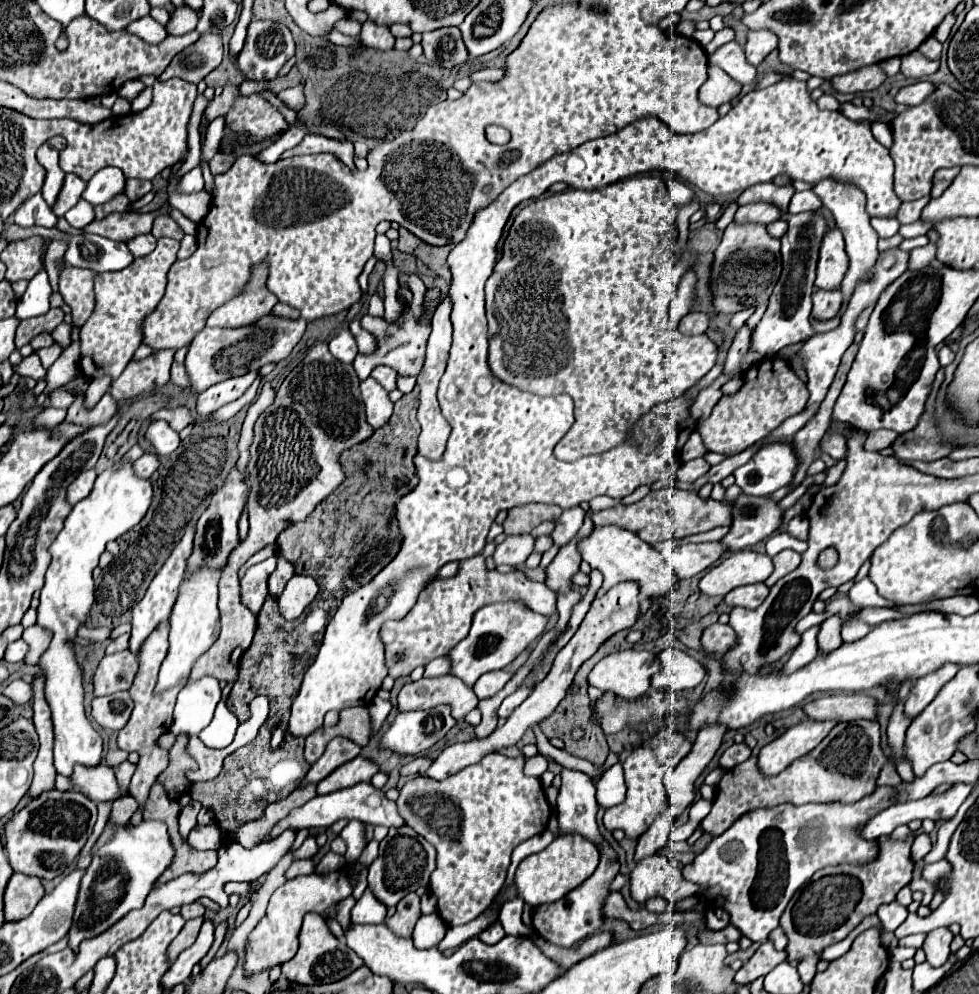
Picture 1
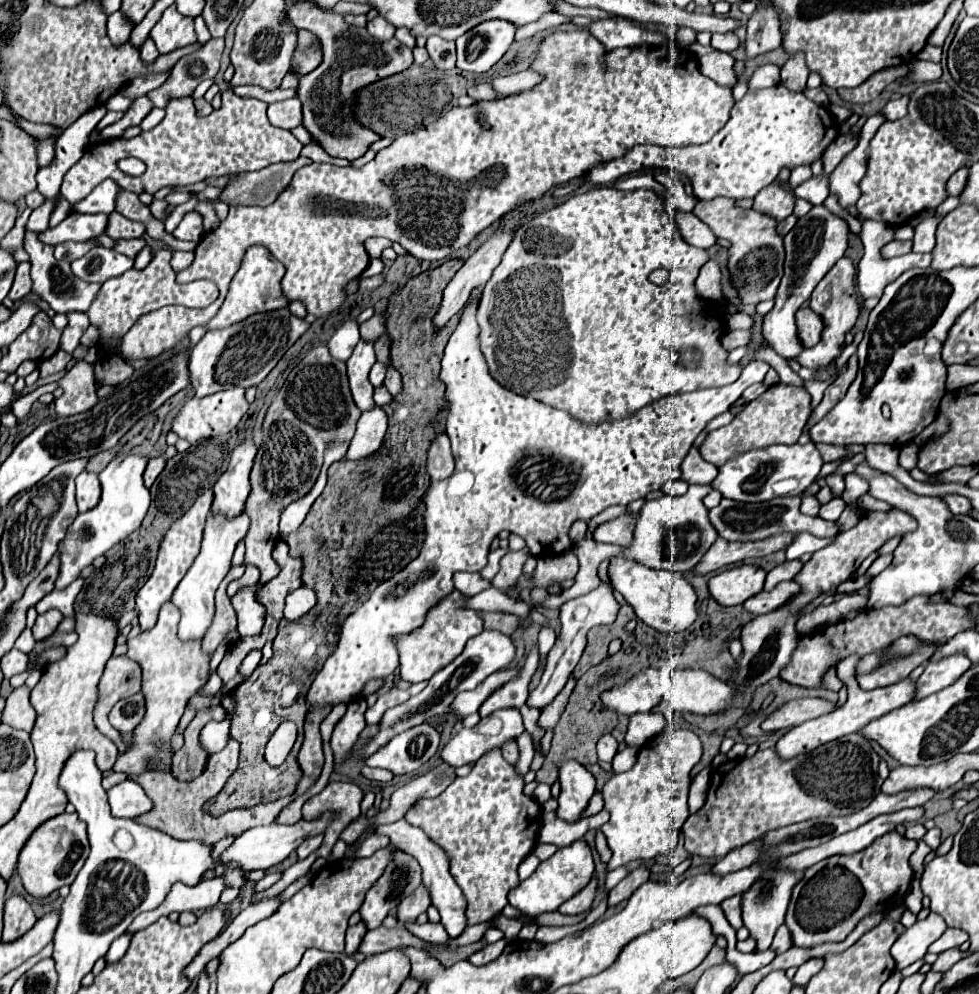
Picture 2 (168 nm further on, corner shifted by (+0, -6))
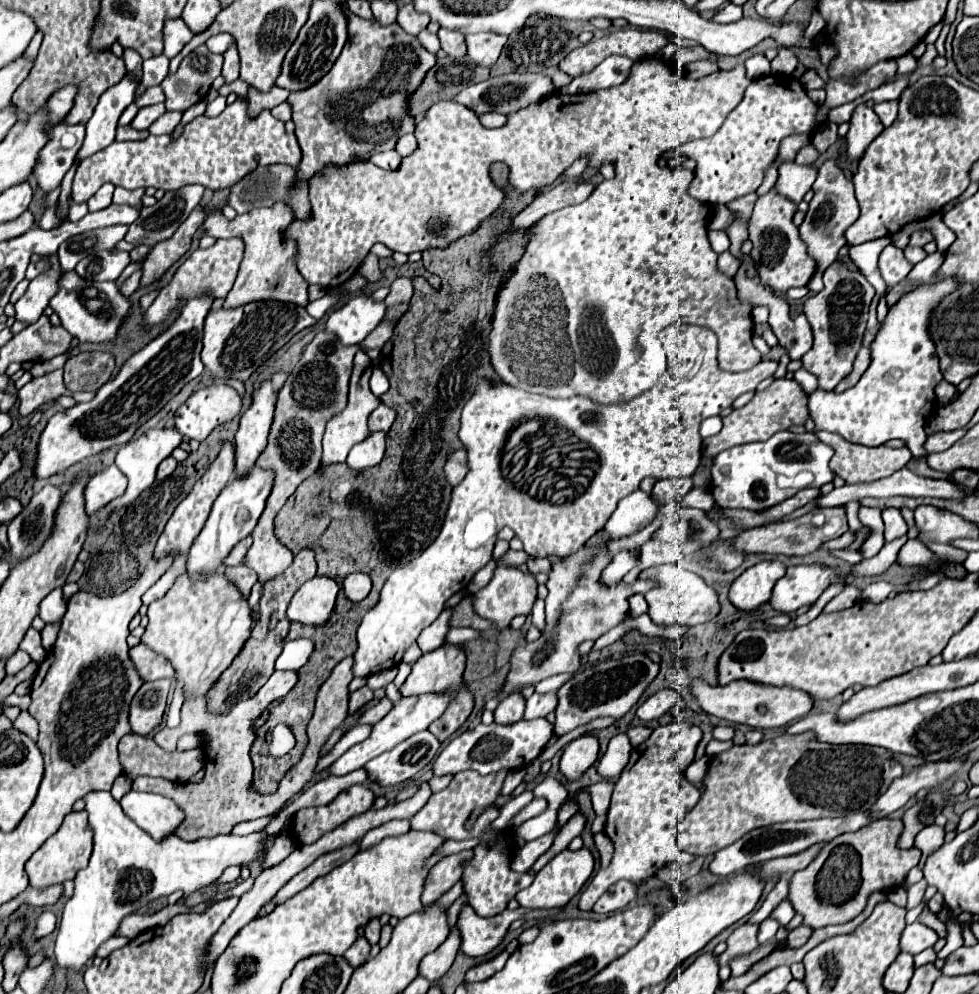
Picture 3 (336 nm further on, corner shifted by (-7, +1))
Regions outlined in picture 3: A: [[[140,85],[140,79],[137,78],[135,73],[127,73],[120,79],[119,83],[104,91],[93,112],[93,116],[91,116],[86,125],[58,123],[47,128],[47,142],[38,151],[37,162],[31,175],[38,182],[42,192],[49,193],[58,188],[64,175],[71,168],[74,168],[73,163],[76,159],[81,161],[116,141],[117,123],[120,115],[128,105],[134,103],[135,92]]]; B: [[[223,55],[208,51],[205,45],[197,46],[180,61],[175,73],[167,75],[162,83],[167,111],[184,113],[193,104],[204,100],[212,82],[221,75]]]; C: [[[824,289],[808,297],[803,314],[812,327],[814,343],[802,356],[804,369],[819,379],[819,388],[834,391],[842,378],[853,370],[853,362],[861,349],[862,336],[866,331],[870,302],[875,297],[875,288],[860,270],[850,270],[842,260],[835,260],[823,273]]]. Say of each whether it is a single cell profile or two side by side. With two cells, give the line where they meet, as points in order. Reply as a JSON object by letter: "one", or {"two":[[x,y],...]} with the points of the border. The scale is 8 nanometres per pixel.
{"A":{"two":[[85,125],[82,143],[76,155],[77,158]]},"B":"one","C":"one"}

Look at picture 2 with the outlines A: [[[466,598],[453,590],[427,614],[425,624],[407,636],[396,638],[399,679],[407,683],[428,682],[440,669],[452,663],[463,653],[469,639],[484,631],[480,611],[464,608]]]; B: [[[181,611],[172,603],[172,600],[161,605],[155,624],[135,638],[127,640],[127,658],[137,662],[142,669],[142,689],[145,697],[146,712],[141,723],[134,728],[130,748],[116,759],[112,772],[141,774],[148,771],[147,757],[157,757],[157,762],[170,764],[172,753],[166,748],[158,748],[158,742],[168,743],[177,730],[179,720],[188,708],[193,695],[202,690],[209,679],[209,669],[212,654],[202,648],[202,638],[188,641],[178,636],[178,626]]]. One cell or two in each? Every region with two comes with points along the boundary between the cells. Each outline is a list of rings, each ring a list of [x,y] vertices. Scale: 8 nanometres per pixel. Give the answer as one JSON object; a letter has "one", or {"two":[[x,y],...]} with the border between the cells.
{"A":"one","B":"one"}

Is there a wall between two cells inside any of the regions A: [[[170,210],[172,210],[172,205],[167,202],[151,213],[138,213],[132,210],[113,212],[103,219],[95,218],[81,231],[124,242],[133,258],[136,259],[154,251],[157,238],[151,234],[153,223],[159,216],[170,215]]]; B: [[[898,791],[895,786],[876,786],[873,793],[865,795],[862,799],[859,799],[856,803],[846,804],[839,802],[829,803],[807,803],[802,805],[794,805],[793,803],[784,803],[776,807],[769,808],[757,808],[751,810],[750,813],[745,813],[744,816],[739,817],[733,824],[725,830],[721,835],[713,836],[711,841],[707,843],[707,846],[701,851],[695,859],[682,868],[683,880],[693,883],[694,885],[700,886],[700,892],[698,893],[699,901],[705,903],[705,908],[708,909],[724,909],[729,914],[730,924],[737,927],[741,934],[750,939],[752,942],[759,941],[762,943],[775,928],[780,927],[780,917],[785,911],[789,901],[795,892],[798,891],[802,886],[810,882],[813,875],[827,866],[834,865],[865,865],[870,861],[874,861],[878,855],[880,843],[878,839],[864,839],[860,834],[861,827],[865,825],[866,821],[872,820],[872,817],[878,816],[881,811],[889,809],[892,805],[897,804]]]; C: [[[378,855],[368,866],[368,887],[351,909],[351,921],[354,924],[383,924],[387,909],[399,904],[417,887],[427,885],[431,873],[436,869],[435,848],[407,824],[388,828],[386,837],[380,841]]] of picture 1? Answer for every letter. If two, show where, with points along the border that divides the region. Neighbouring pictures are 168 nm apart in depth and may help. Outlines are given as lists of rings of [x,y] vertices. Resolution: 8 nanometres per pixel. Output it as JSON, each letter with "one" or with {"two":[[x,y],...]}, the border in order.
{"A":{"two":[[150,233],[135,234],[123,241]]},"B":"one","C":{"two":[[368,886],[377,897],[387,908]]}}

